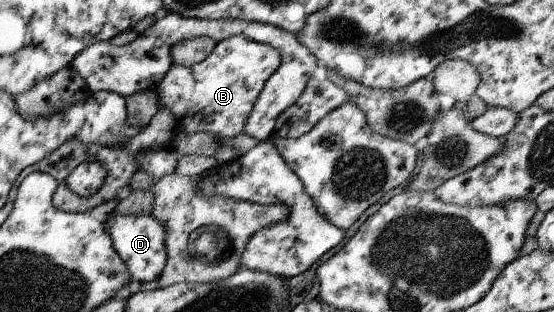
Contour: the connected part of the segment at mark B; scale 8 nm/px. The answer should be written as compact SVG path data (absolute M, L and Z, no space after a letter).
M235 35L218 42L212 53L190 67L172 64L157 85L160 110L168 110L175 118L175 127L188 135L213 133L219 140L232 139L244 132L264 84L281 64L281 55L272 46Z

